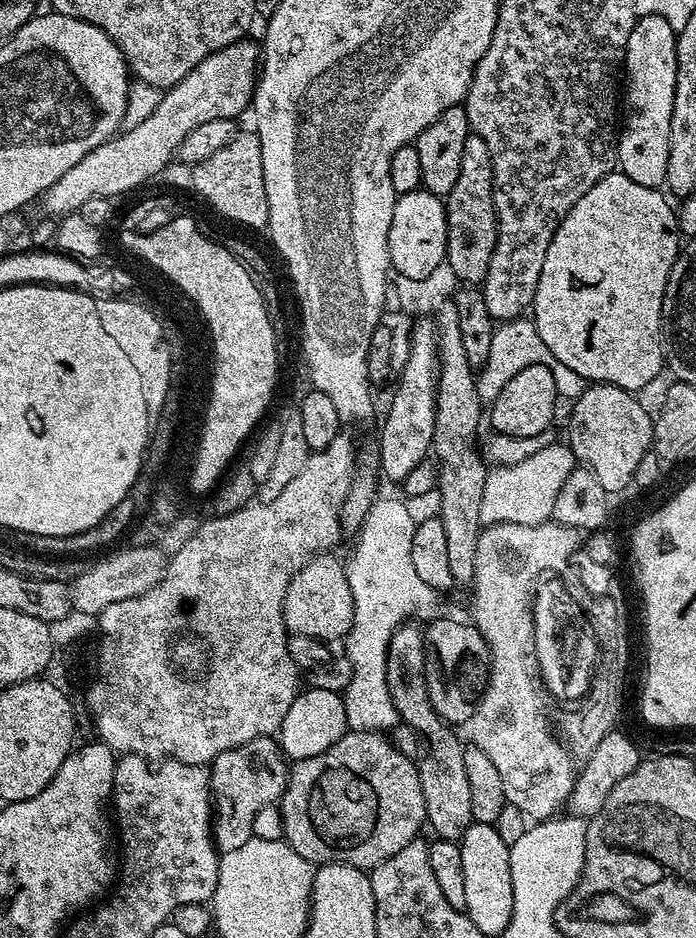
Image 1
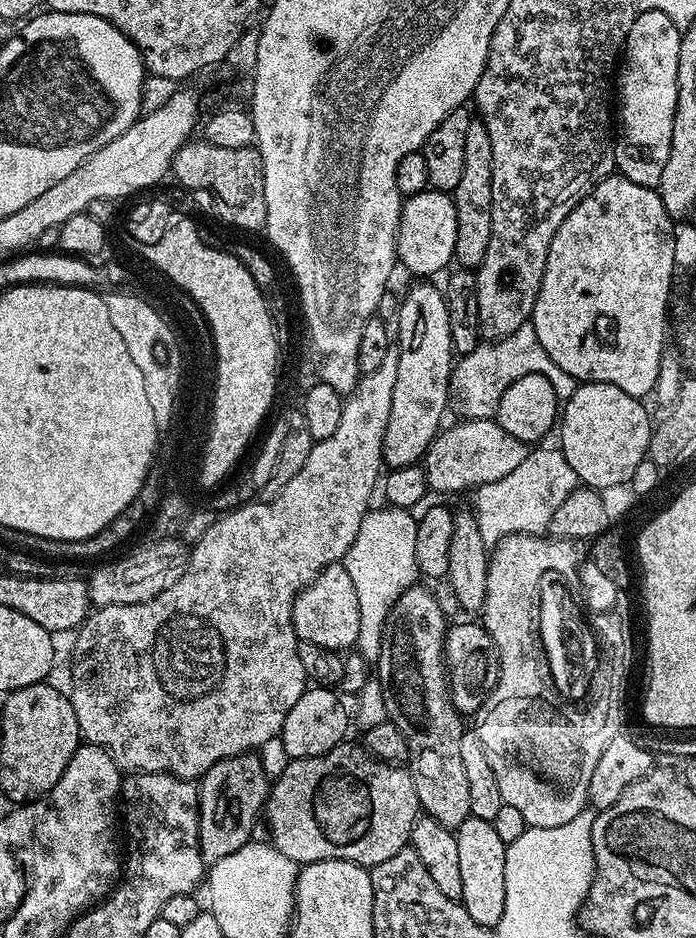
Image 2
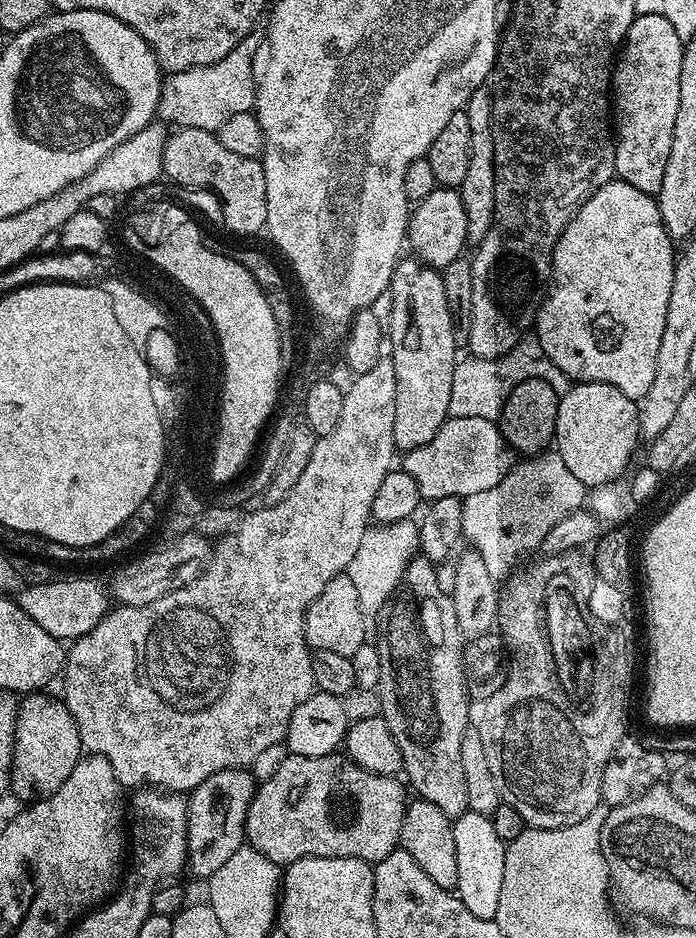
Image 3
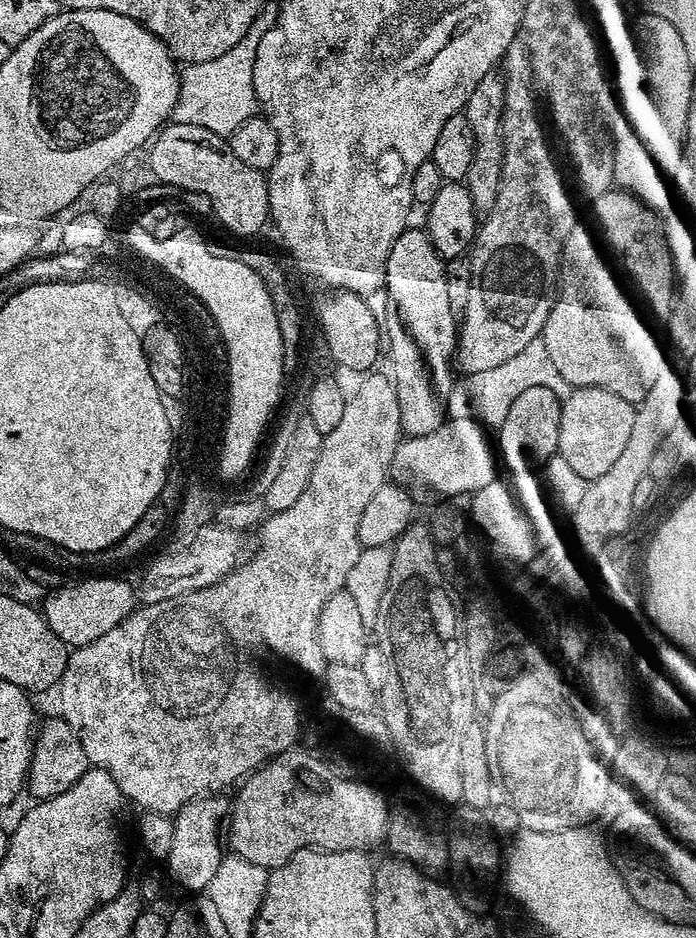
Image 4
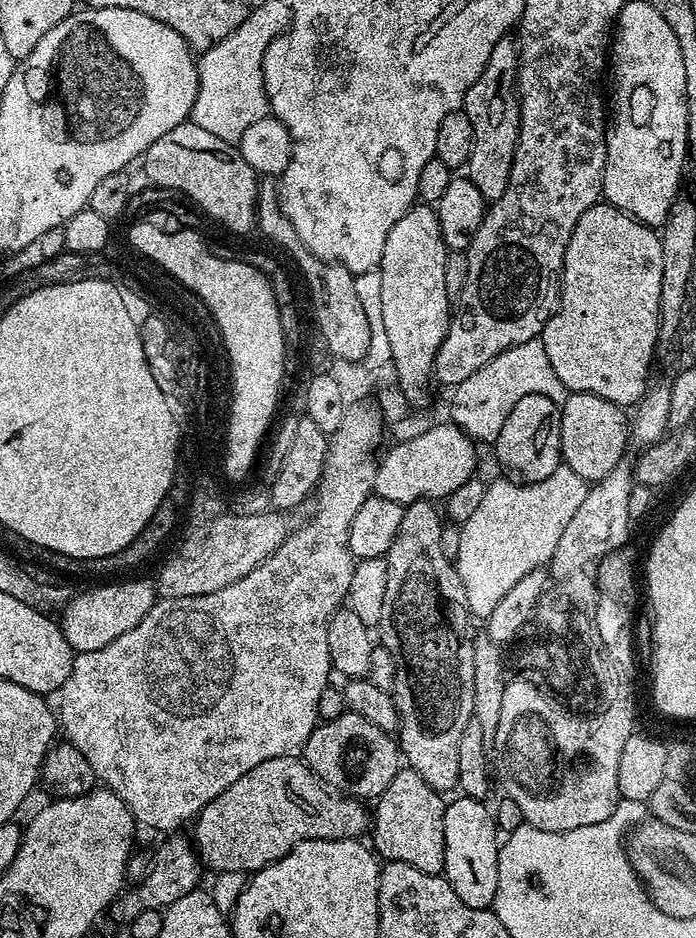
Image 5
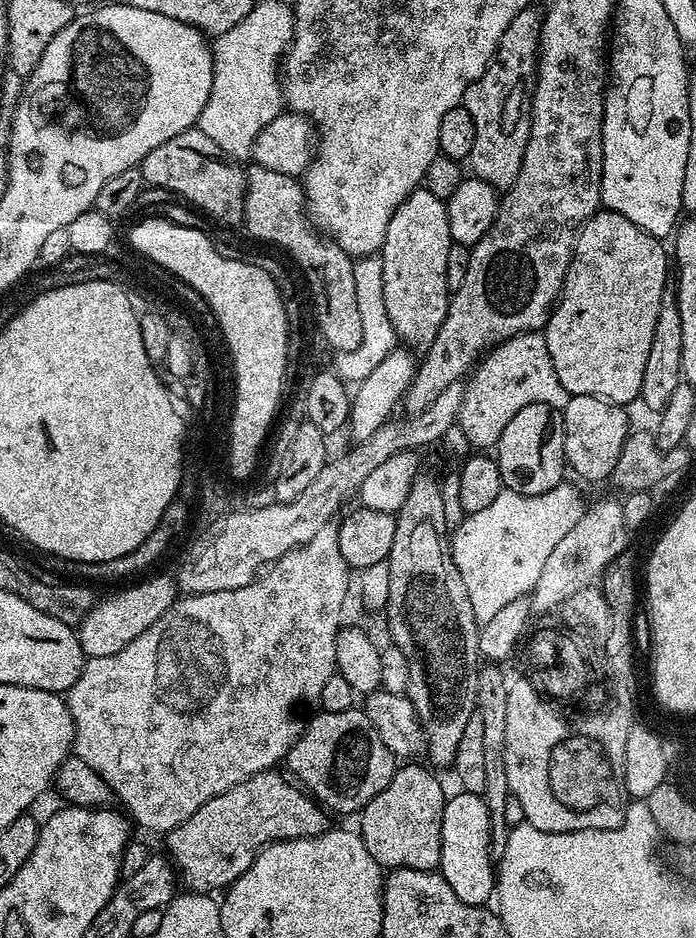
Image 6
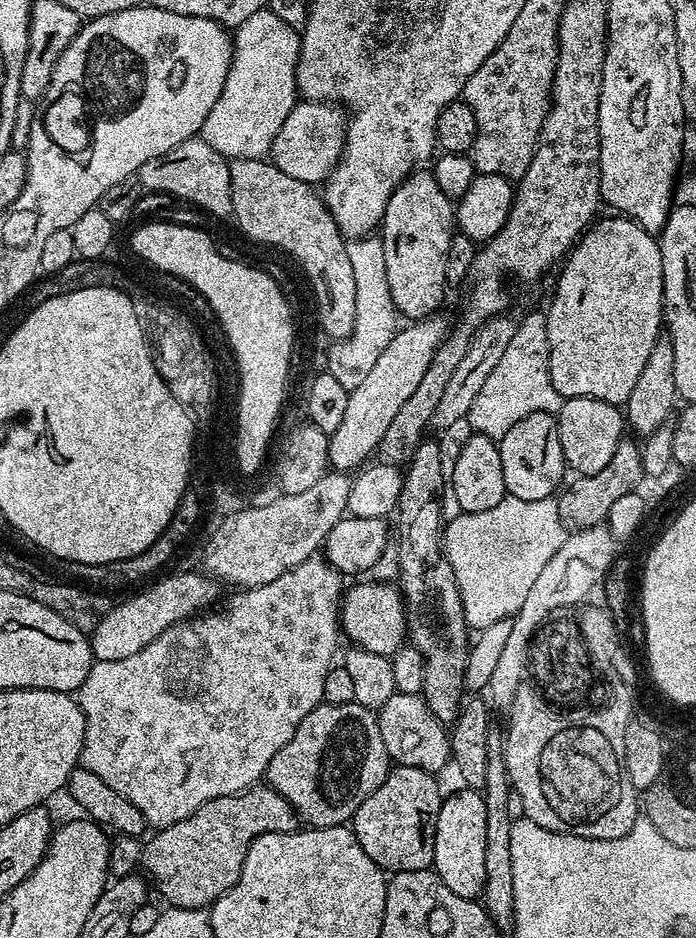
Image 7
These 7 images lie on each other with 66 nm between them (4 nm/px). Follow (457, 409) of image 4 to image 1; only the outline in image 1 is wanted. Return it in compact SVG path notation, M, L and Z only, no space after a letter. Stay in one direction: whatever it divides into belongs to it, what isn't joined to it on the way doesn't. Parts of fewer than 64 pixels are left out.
M521 318L501 323L492 333L490 350L476 376L476 390L481 401L496 400L498 394L502 392L502 387L506 386L510 378L514 378L519 371L526 370L527 366L534 365L542 365L550 369L554 377L557 397L563 401L564 399L566 402L576 400L588 387L587 380L571 370L570 366L563 366L562 362L558 362L554 354L547 349L546 342L542 340L535 321L530 318Z

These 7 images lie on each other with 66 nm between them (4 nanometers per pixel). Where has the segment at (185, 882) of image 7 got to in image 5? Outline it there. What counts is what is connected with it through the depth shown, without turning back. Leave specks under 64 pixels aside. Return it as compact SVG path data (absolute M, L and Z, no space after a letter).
M293 754L291 756L270 758L270 762L262 762L258 766L254 766L254 770L246 770L246 774L242 774L242 778L238 778L238 782L226 786L226 790L222 790L222 794L218 794L218 798L211 800L211 802L198 813L194 820L194 825L196 824L196 836L194 835L196 851L200 854L203 867L205 869L213 868L213 873L243 872L245 874L251 874L257 872L259 868L264 868L266 865L272 864L276 860L281 860L283 856L290 854L290 850L294 850L294 846L298 846L307 840L354 840L363 837L363 832L365 835L370 828L370 812L369 809L364 809L360 804L363 803L361 803L359 799L341 798L339 795L329 791L326 785L313 774L311 768L304 763L299 755Z

